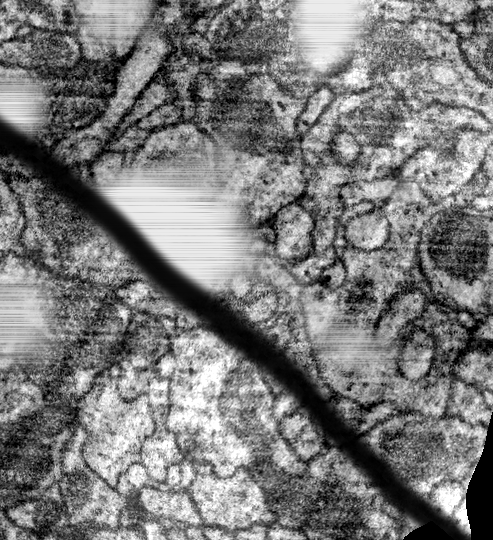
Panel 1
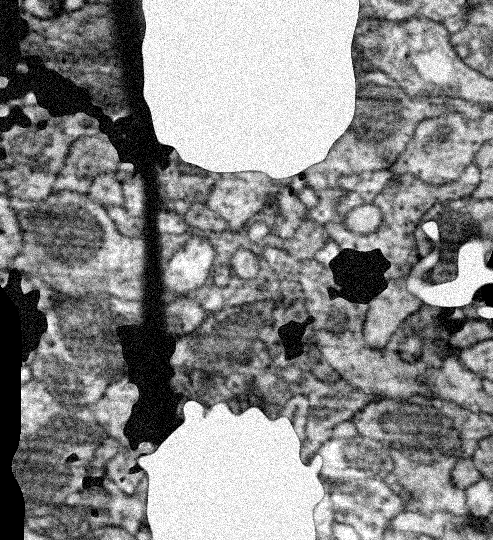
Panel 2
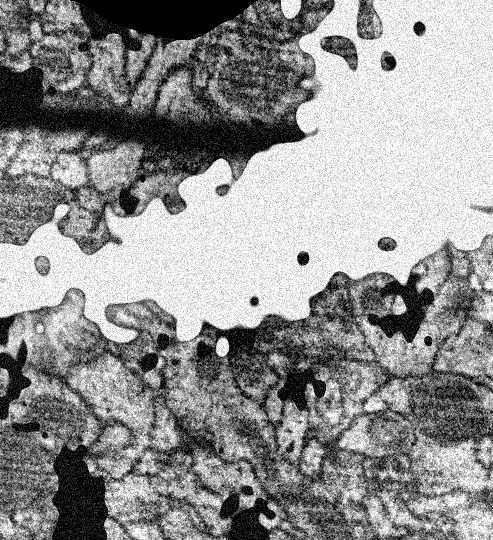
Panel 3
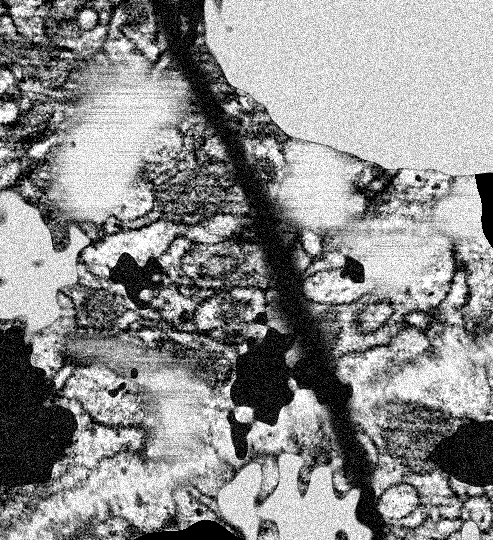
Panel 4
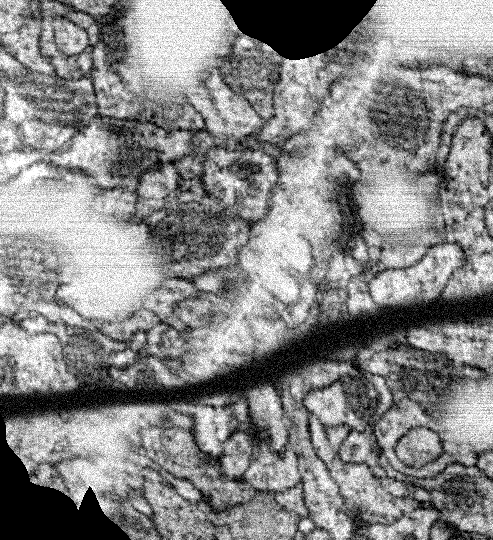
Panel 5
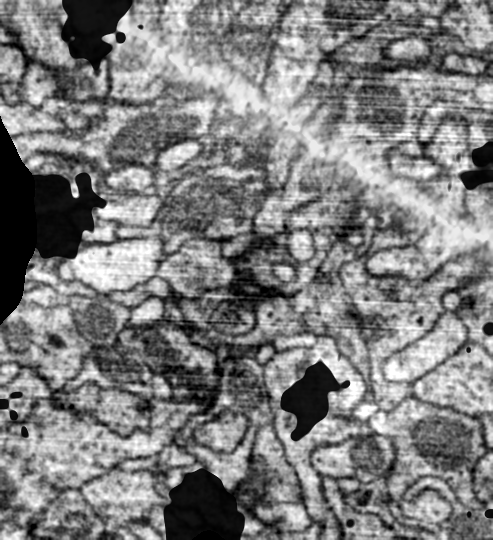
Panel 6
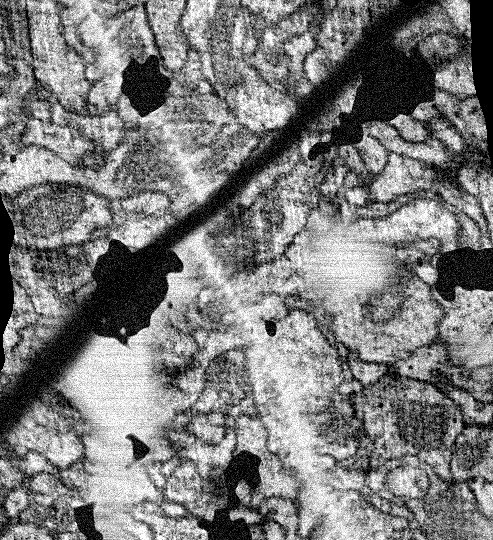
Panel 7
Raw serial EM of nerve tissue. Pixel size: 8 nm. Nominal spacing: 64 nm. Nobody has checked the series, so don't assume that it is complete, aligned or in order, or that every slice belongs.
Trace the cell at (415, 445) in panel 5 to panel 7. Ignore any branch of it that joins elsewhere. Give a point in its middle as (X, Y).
(448, 516)

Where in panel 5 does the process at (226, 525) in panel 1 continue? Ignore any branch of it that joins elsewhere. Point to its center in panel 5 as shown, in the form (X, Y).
(238, 454)

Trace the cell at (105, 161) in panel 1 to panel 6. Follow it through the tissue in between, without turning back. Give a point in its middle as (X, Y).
(175, 156)

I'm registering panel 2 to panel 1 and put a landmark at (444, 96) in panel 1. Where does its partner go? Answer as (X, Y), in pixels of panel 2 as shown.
(436, 91)

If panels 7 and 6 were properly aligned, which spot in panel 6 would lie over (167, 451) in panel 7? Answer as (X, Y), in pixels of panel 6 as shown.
(182, 457)

